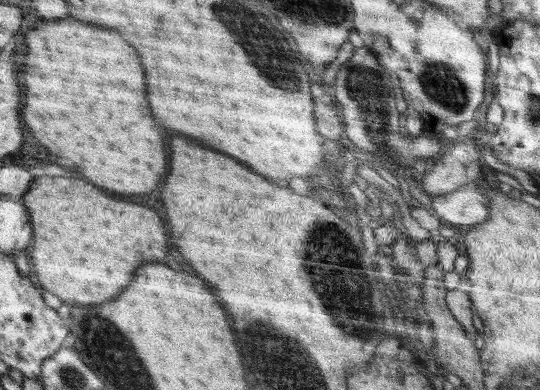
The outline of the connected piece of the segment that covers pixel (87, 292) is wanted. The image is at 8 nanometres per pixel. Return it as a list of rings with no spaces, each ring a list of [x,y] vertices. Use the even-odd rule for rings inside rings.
[[[41,176],[30,186],[21,196],[32,224],[33,250],[29,261],[44,290],[55,294],[64,303],[107,302],[133,280],[133,270],[139,264],[165,262],[167,232],[153,210],[125,200],[113,200],[95,190],[97,186],[91,186],[87,180]]]

